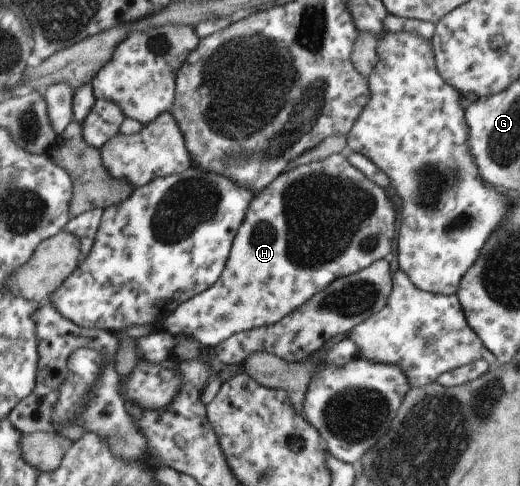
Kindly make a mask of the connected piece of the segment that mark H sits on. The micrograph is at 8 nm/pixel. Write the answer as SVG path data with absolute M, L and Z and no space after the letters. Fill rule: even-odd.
M345 153L332 154L329 158L317 162L289 168L287 171L281 173L270 185L267 185L258 195L252 198L244 219L239 225L237 234L234 236L229 258L217 282L201 294L195 295L183 304L180 304L179 308L169 318L164 320L160 330L168 332L175 338L178 338L180 335L191 336L191 338L197 339L205 347L214 347L220 342L226 341L227 338L233 336L235 333L275 324L278 320L286 317L287 314L291 314L291 311L298 309L299 306L307 302L314 294L326 289L334 280L359 272L367 268L370 264L373 264L377 259L384 259L391 252L395 230L397 230L397 210L395 210L393 201L391 201L383 187L375 184L361 170L355 168L349 162Z

